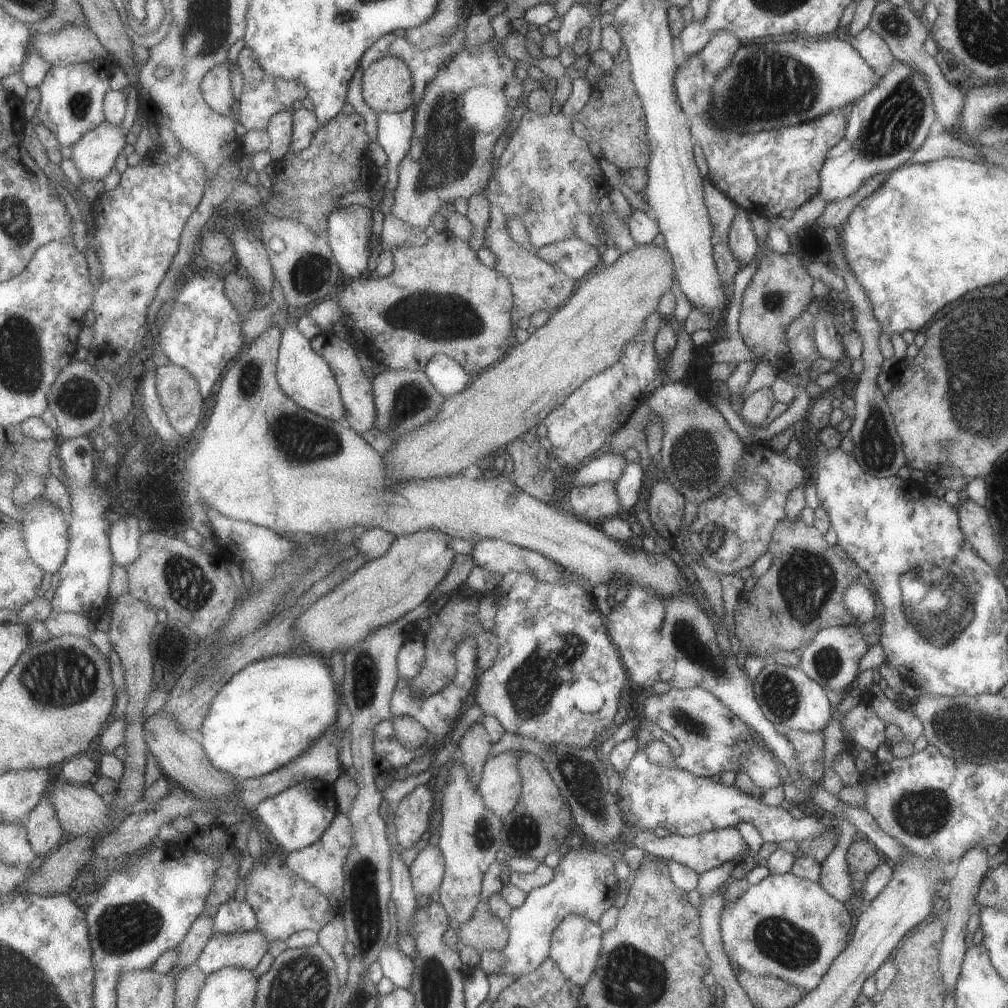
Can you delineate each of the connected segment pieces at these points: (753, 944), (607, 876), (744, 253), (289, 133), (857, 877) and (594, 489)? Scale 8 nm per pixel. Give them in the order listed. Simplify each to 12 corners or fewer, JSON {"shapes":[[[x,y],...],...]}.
{"shapes":[[[768,874],[722,908],[736,970],[803,995],[851,934],[818,882]],[[577,848],[508,922],[502,973],[532,973],[572,914],[620,893],[609,851]],[[738,208],[728,232],[739,270],[755,258],[760,237]],[[294,110],[271,119],[267,130],[275,162],[290,150]],[[857,837],[846,850],[852,890],[862,890],[884,858],[874,845]],[[611,481],[573,487],[571,510],[588,522],[622,510]]]}

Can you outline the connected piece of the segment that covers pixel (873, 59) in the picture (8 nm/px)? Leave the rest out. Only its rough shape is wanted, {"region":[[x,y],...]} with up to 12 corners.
{"region":[[867,27],[850,45],[872,69],[895,62],[885,41]]}

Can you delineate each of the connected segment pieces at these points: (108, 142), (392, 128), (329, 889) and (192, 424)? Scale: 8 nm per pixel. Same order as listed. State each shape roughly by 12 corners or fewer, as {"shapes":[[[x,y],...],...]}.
{"shapes":[[[105,120],[75,143],[82,182],[111,174],[131,140]],[[417,105],[380,113],[378,142],[388,161],[385,189],[395,194],[400,164],[414,142]],[[339,812],[321,840],[289,853],[286,865],[346,903],[346,862],[356,846]],[[181,365],[157,368],[171,424],[191,438],[205,416],[199,381]]]}

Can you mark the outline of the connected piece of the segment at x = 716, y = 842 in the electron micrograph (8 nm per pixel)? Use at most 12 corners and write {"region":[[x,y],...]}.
{"region":[[735,827],[698,835],[625,829],[626,841],[702,872],[746,850]]}

